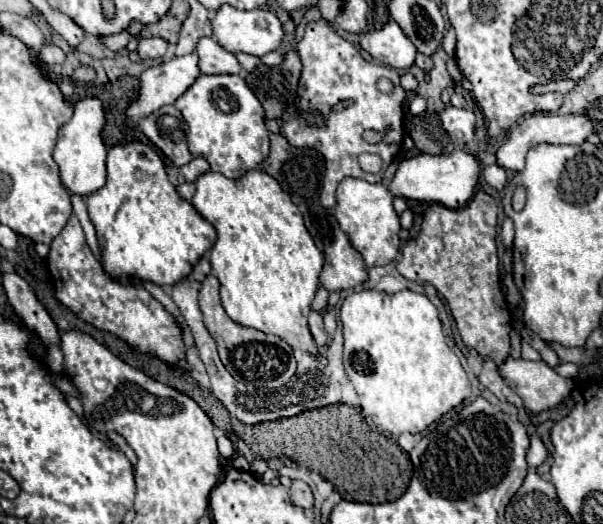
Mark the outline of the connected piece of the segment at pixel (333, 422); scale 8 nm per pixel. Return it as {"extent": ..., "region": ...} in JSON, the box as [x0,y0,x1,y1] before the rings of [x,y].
{"extent":[230,405,413,501],"region":[[[328,405],[324,409],[300,413],[296,417],[264,421],[256,425],[244,425],[236,417],[232,419],[230,431],[244,439],[258,457],[266,461],[276,457],[292,459],[294,463],[304,465],[328,479],[346,501],[396,501],[408,489],[413,475],[413,464],[408,453],[382,433],[372,431],[360,411],[352,405]]]}

